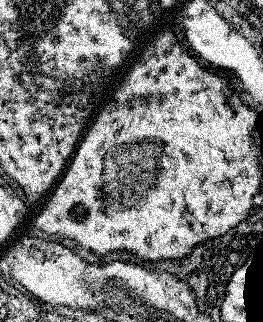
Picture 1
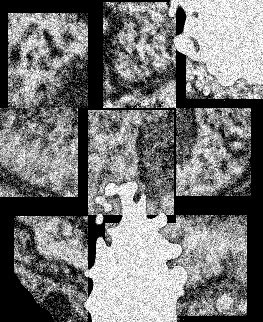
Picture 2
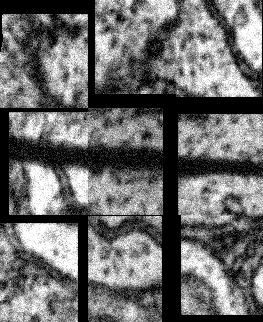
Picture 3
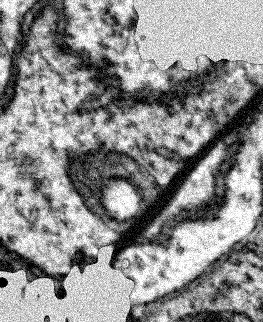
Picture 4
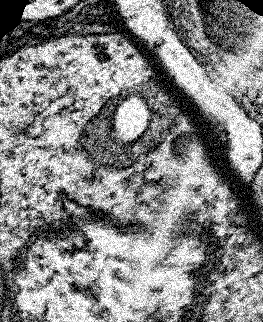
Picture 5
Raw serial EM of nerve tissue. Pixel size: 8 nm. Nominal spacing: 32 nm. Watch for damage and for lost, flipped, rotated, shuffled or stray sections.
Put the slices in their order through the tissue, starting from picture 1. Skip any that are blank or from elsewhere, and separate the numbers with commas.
1, 2, 3, 4, 5

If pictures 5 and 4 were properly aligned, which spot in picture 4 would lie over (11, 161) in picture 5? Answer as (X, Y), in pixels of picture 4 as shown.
(16, 121)

